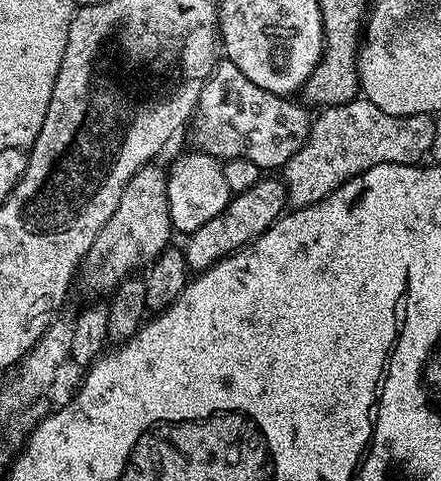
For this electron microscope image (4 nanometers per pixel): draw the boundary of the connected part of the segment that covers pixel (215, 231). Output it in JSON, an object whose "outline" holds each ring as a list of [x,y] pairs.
{"outline":[[[267,174],[258,180],[249,190],[236,192],[230,202],[217,214],[217,218],[209,218],[205,226],[201,226],[196,232],[186,237],[185,251],[187,253],[187,267],[191,270],[202,270],[211,267],[216,260],[224,260],[233,252],[256,240],[262,232],[275,225],[276,220],[284,215],[288,207],[287,188],[282,179]]]}

